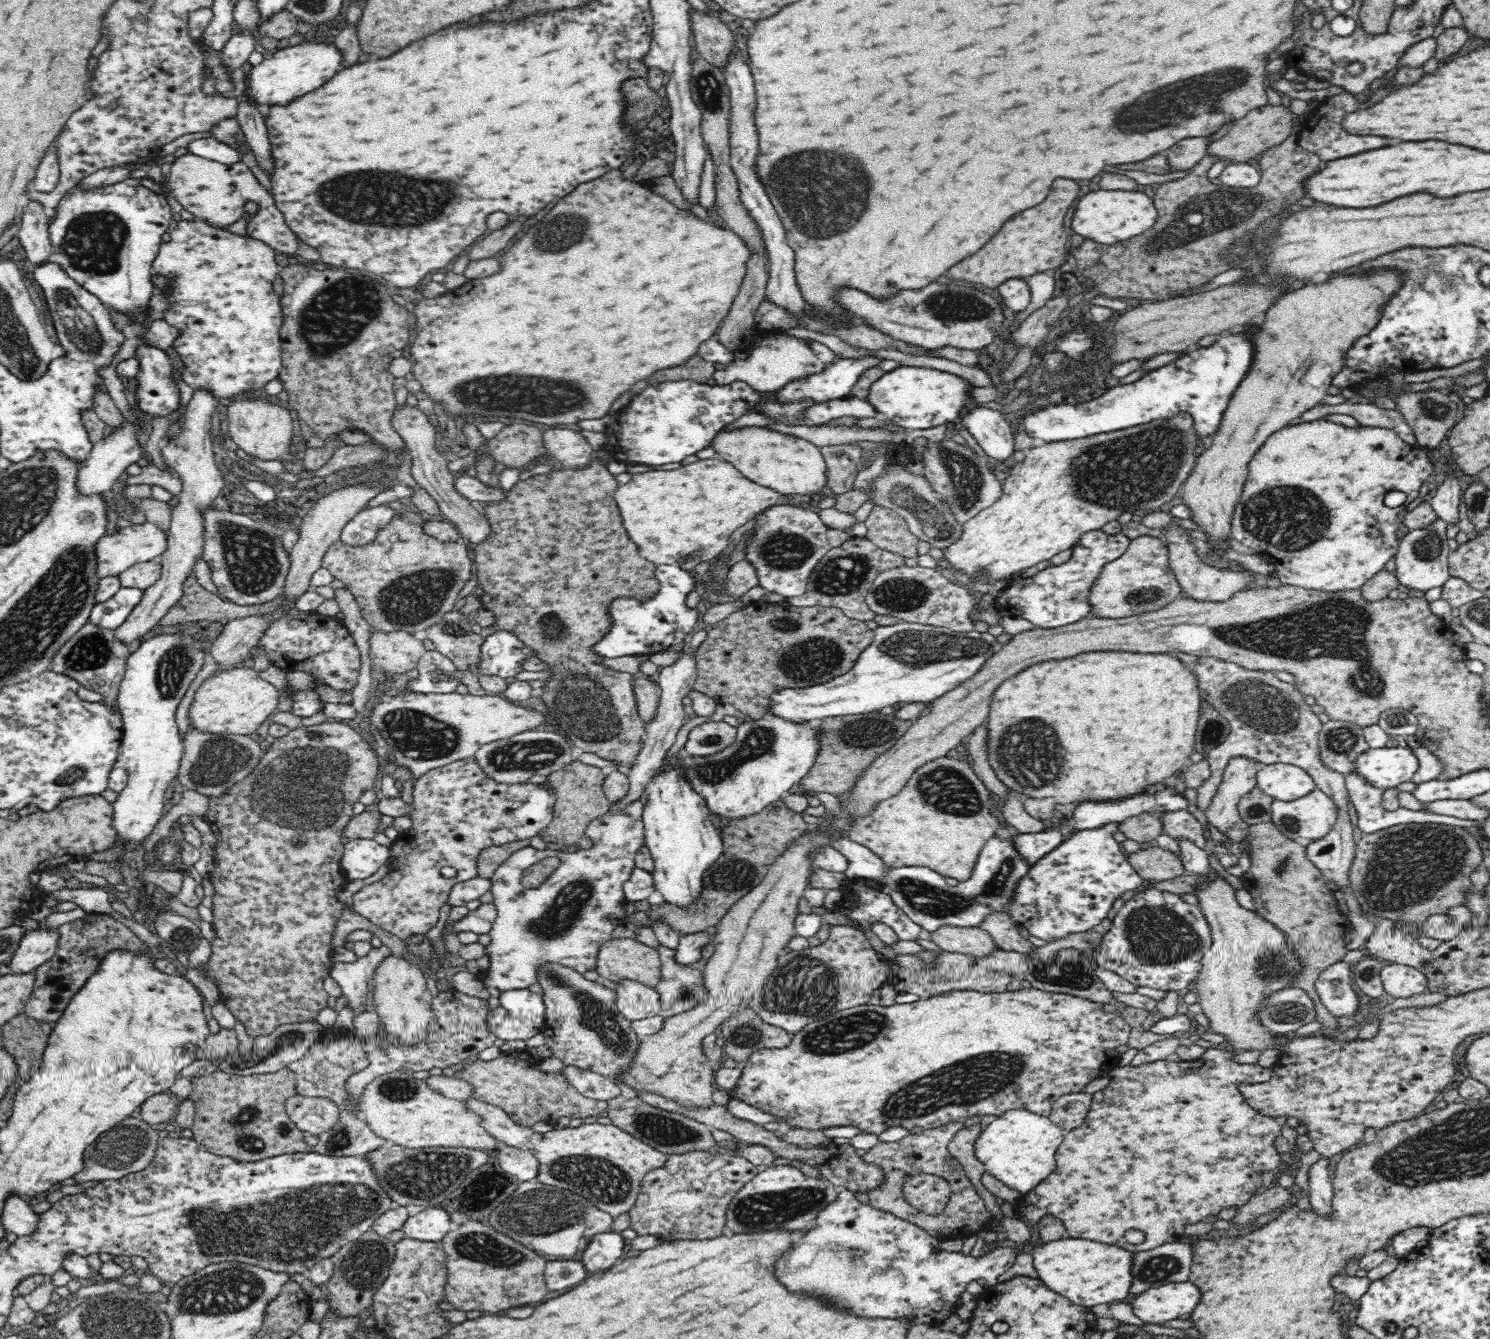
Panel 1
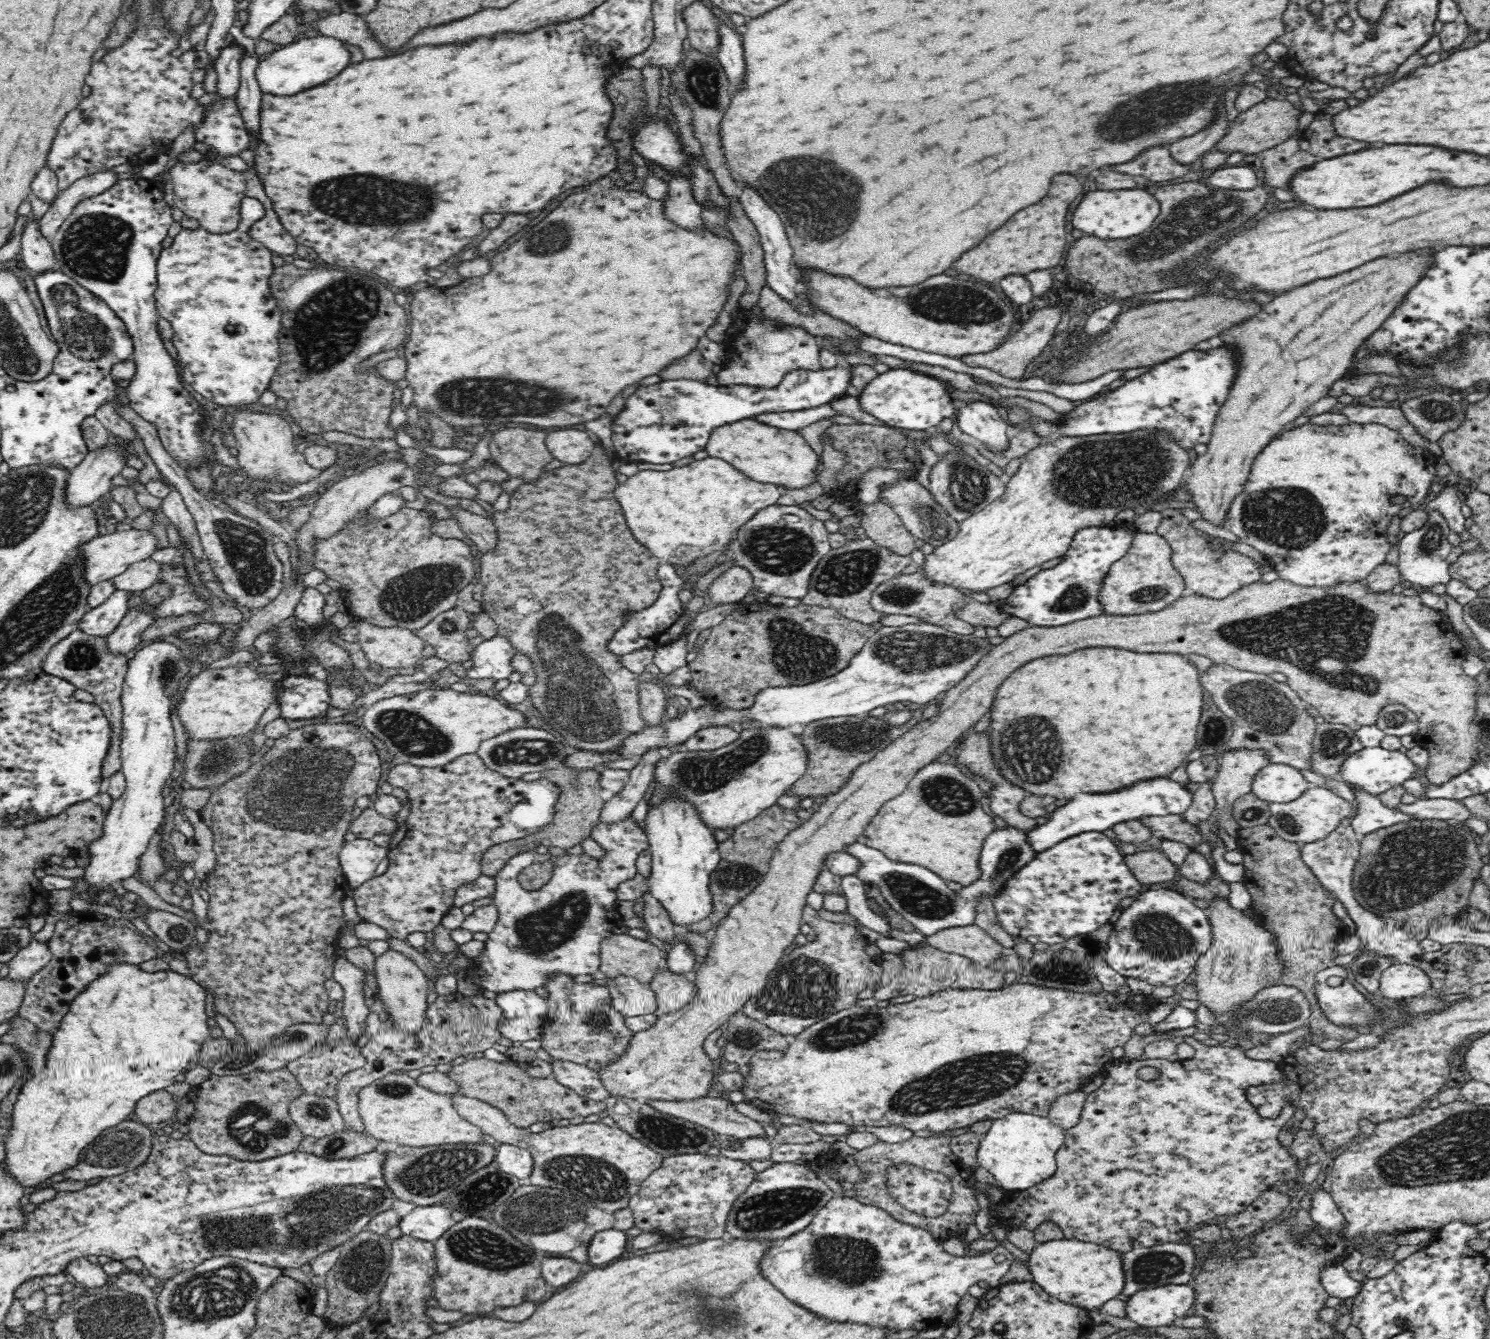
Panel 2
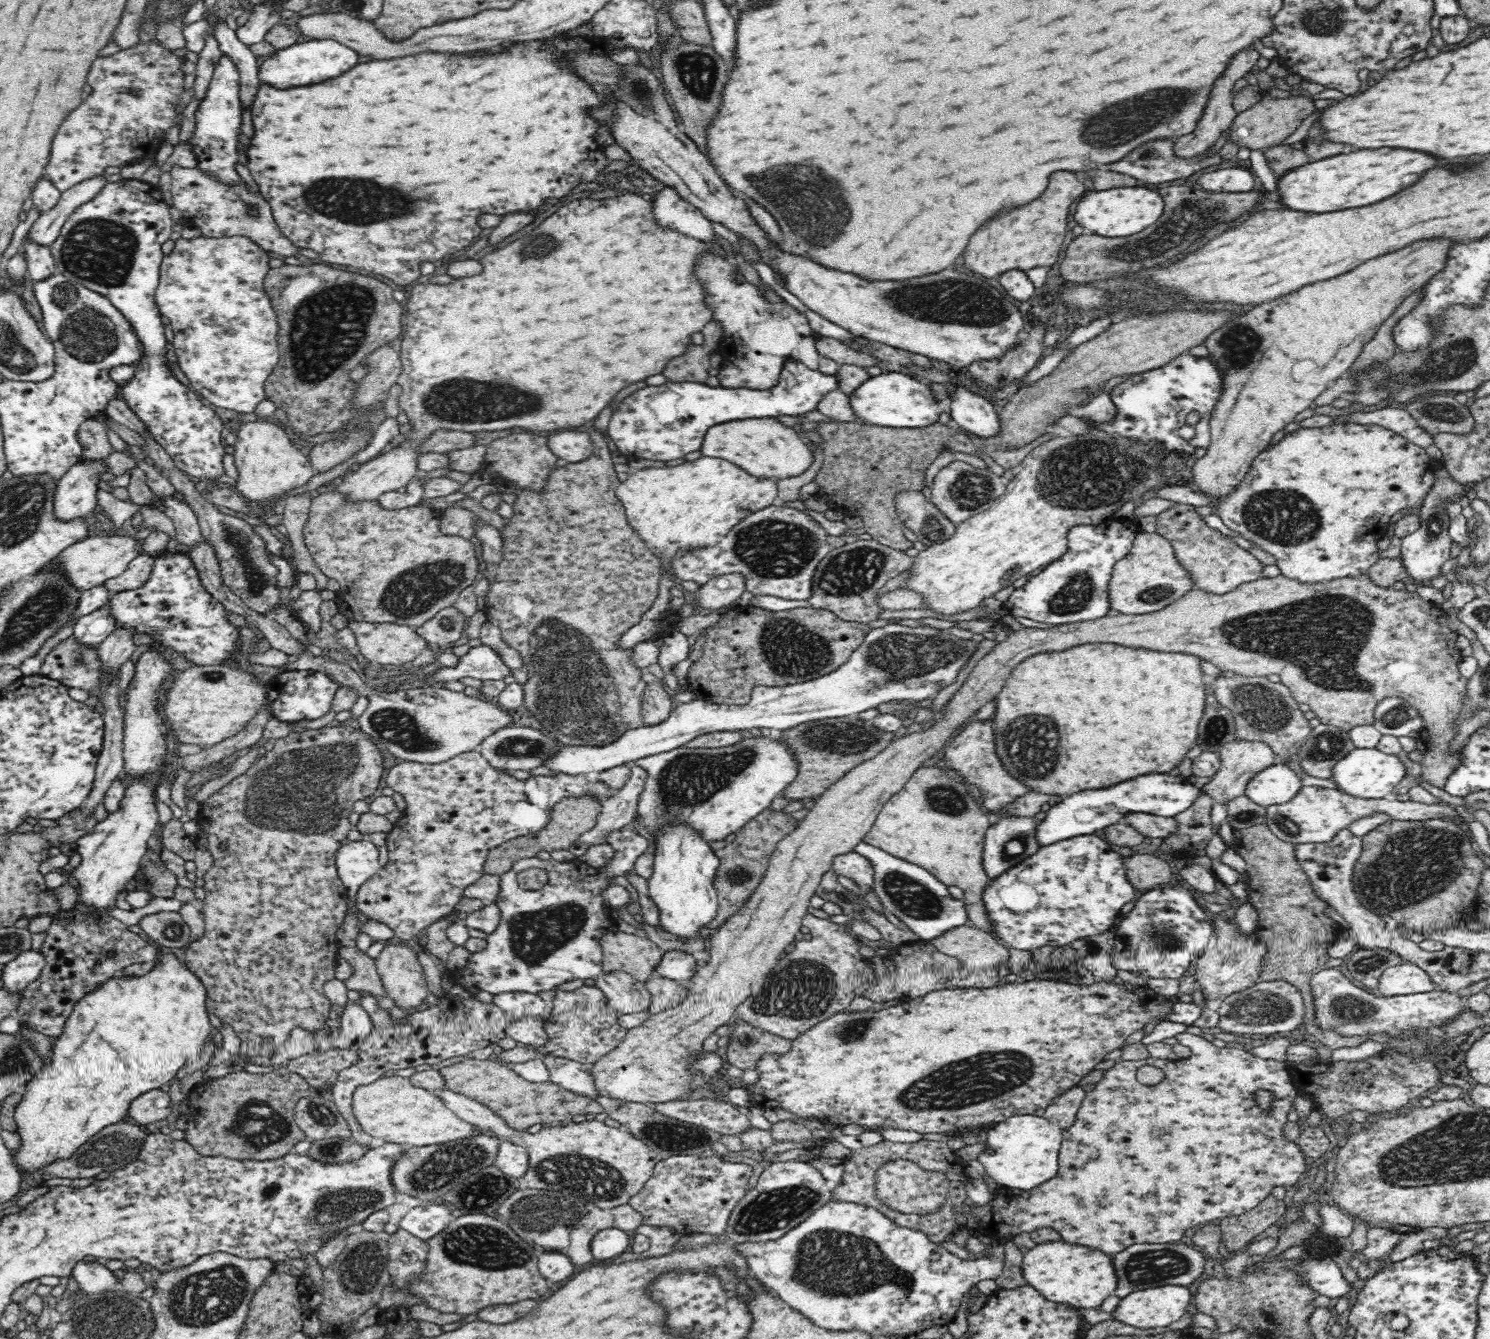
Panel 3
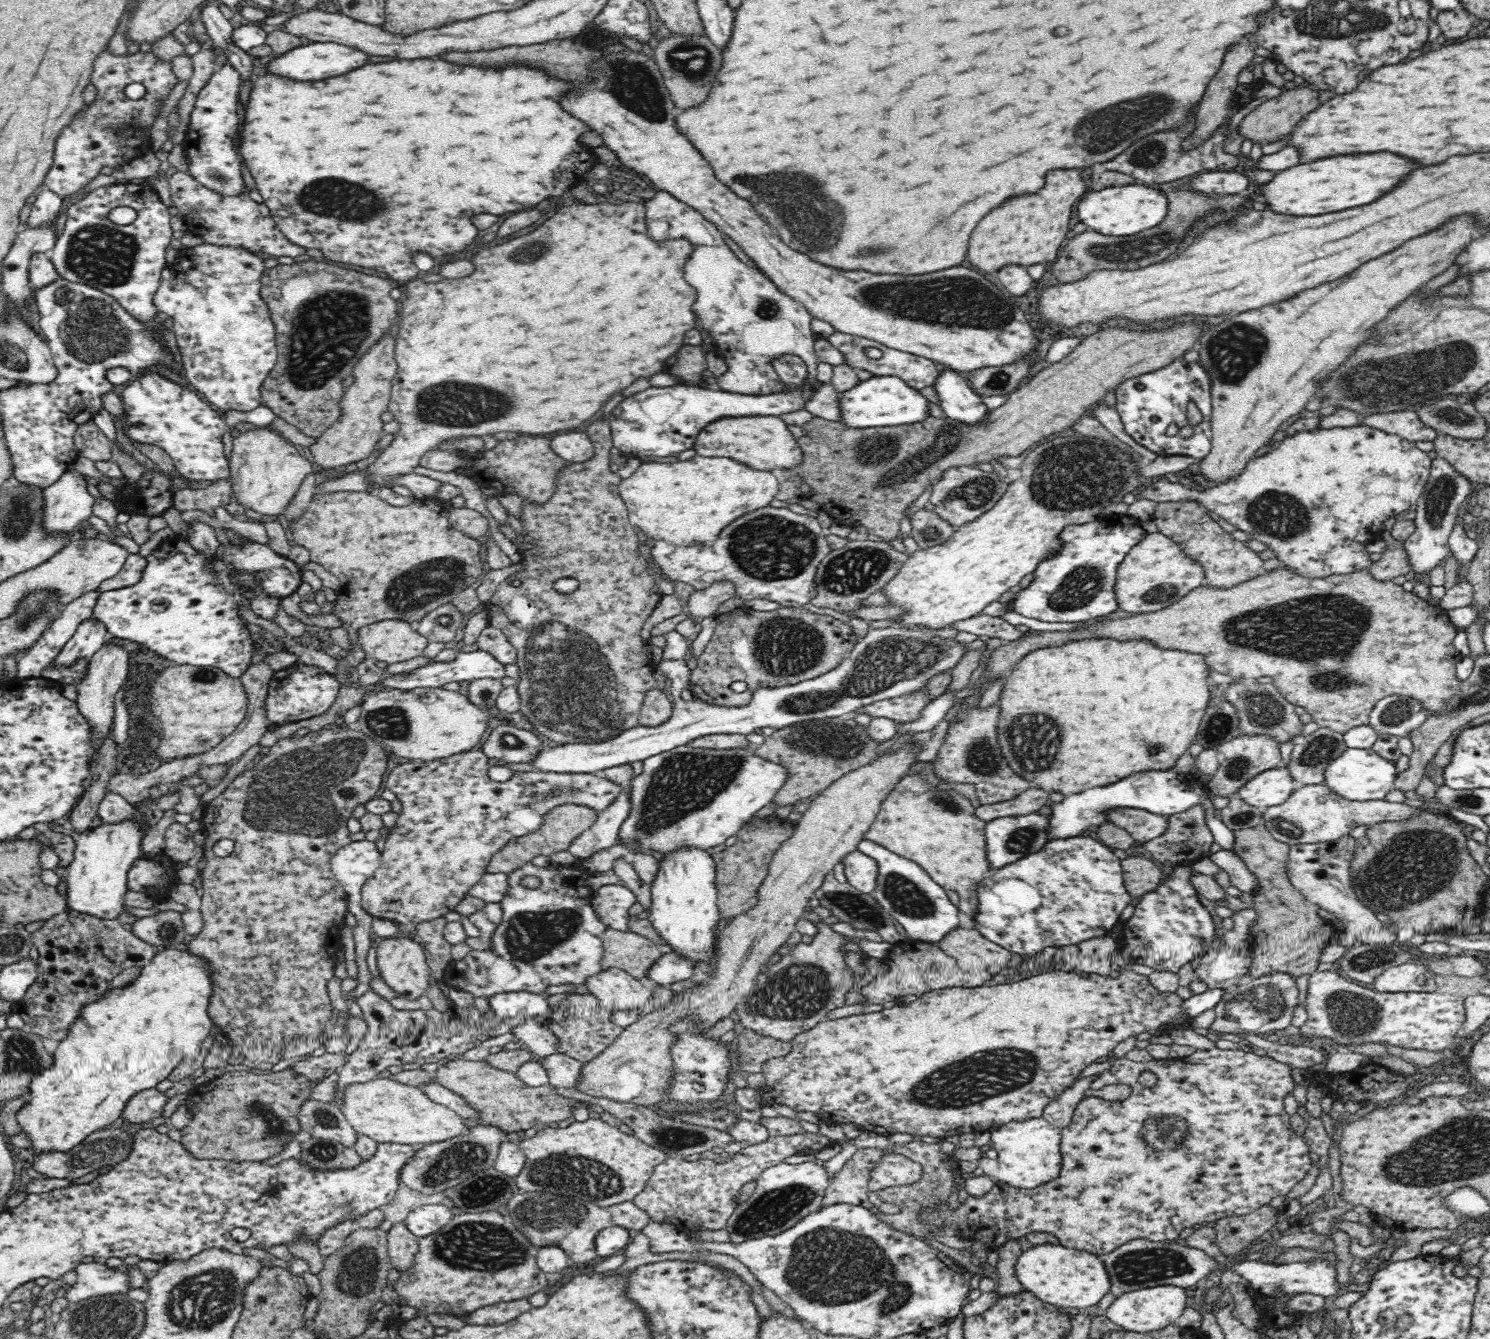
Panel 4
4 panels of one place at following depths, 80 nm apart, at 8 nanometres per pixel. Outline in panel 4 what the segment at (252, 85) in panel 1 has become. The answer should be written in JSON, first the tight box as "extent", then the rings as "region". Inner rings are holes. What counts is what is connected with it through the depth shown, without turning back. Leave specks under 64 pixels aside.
{"extent":[267,42,370,80],"region":[[[306,42],[299,47],[294,47],[286,52],[282,58],[270,60],[267,64],[268,72],[272,74],[280,74],[292,80],[324,80],[324,78],[332,78],[332,76],[340,76],[346,74],[350,70],[356,70],[358,66],[366,66],[370,60],[362,50],[354,50],[348,46],[340,46],[335,42]]]}

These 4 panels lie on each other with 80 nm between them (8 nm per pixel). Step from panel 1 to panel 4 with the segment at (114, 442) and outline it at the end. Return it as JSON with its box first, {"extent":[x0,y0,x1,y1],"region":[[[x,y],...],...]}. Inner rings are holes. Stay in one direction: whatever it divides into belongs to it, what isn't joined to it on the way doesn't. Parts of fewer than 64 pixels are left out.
{"extent":[42,472,94,536],"region":[[[66,472],[54,484],[42,490],[44,506],[42,506],[42,529],[45,536],[66,536],[77,528],[81,522],[92,516],[92,506],[94,506],[94,496],[90,493],[90,488],[84,481],[84,476],[78,472]]]}

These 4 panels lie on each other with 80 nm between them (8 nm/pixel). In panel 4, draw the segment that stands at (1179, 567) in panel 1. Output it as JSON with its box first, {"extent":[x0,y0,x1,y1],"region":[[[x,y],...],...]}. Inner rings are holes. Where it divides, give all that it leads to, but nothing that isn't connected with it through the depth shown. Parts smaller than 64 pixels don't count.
{"extent":[1152,500,1264,588],"region":[[[1195,500],[1158,502],[1152,520],[1162,534],[1178,543],[1186,555],[1200,562],[1205,572],[1205,584],[1215,588],[1228,588],[1260,576],[1264,569],[1260,555],[1246,546],[1246,542],[1235,540],[1209,515],[1210,510]]]}

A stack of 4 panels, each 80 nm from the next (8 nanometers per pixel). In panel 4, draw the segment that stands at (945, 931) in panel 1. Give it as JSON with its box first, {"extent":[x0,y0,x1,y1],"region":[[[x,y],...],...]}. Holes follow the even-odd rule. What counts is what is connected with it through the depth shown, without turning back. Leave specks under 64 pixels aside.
{"extent":[938,927,1014,972],"region":[[[957,927],[939,941],[938,947],[948,957],[956,959],[958,967],[965,970],[984,967],[994,972],[1006,967],[1014,955],[982,937],[976,930],[966,928]]]}

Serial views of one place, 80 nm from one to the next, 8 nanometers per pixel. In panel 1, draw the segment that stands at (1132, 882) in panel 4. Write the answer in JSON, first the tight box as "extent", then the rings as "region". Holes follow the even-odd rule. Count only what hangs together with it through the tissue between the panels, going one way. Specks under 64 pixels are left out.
{"extent":[1126,847,1185,885],"region":[[[1160,847],[1140,849],[1128,854],[1126,860],[1146,885],[1167,881],[1185,874],[1184,865],[1178,856]]]}

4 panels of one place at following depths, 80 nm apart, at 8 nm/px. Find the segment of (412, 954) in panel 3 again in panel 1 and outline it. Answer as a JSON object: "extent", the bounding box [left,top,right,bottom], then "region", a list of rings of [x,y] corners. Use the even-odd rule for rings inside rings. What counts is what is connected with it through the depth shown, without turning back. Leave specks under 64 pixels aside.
{"extent":[374,956,436,1044],"region":[[[386,956],[374,973],[375,1011],[384,1024],[386,1033],[394,1035],[402,1044],[416,1044],[436,1026],[432,1011],[432,996],[426,987],[427,972],[410,963],[407,958]]]}

